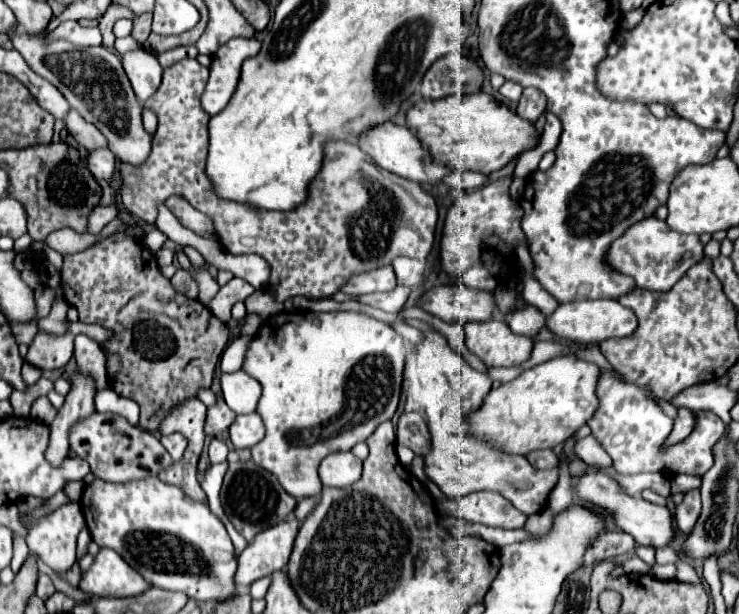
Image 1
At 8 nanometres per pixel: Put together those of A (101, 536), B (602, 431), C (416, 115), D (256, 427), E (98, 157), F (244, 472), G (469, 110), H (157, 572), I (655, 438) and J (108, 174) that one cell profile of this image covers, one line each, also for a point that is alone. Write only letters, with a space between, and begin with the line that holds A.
A H
B I
C G
D
E J
F

